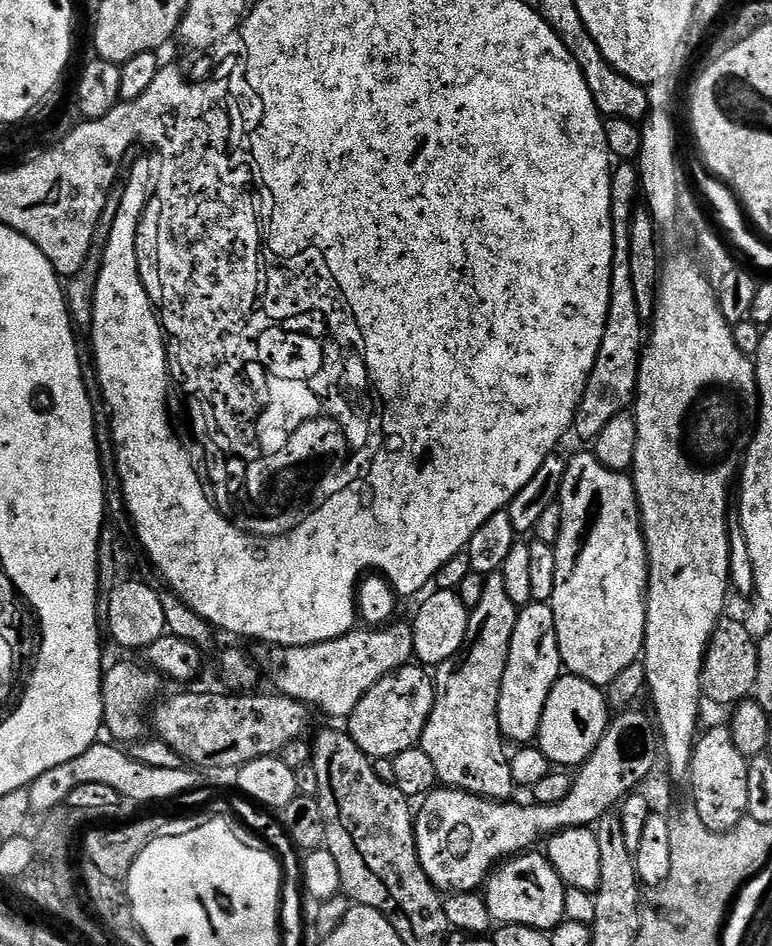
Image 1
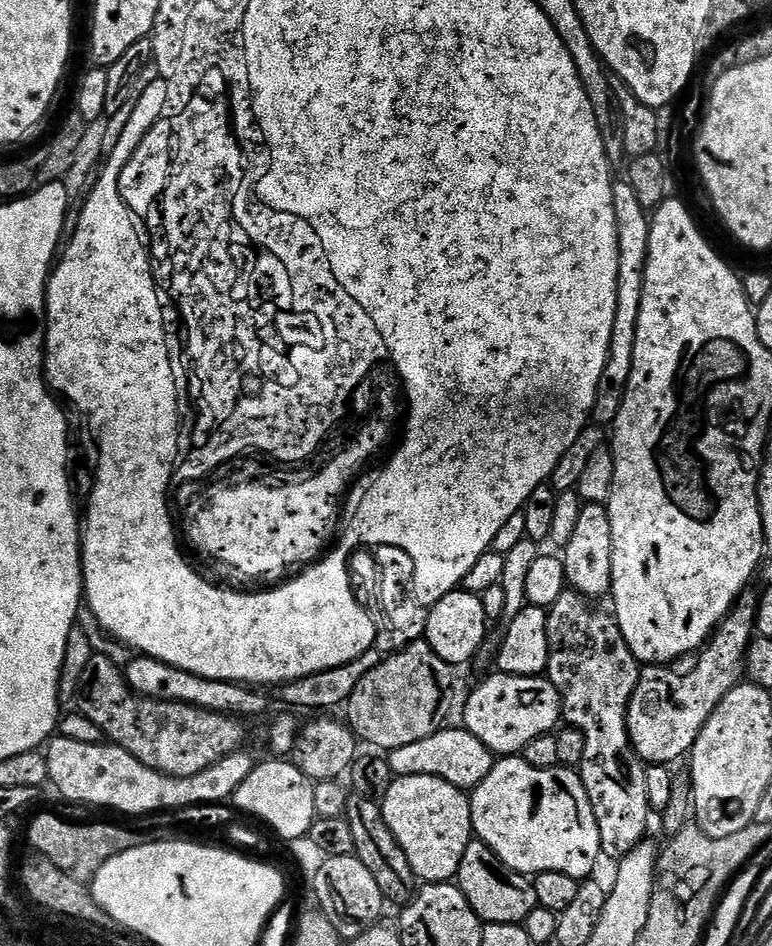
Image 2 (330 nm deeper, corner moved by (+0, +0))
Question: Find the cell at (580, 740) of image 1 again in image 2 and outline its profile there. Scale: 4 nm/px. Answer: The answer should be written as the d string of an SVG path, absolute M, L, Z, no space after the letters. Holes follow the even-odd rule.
M495 675L469 694L462 724L497 757L512 758L523 753L530 742L557 731L556 723L562 720L560 692L547 678Z

